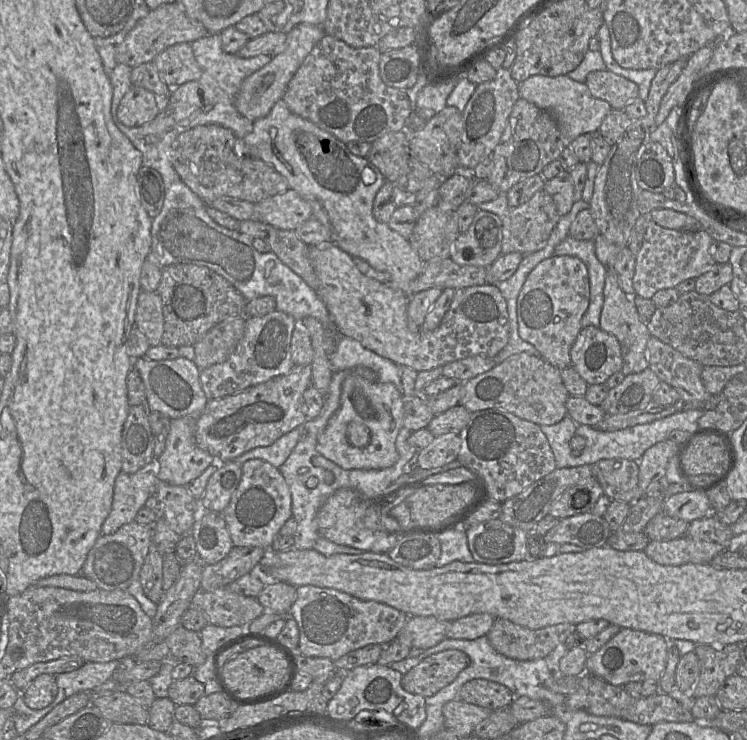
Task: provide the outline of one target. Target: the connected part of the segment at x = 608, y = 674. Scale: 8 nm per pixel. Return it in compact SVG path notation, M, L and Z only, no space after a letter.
M621 628L597 652L588 656L586 672L620 687L629 682L647 681L657 684L666 668L668 641L662 635Z

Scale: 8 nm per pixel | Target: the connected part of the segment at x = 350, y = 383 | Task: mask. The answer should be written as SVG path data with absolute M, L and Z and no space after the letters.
M347 373L340 405L317 437L317 451L343 469L384 469L399 459L395 441L403 427L403 397L391 383L369 382Z

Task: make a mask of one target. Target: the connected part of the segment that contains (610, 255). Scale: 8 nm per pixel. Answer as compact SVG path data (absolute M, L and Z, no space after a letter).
M598 235L593 242L598 260L607 270L615 272L619 285L625 294L634 295L633 276L636 256L631 253L628 247L619 247L601 235Z

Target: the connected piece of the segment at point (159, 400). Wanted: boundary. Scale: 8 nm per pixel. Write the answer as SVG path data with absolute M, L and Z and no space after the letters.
M182 356L167 360L139 357L133 360L133 368L137 370L145 386L145 405L148 410L160 412L170 419L177 419L185 416L198 416L206 407L209 399L201 387L200 369L194 361Z

